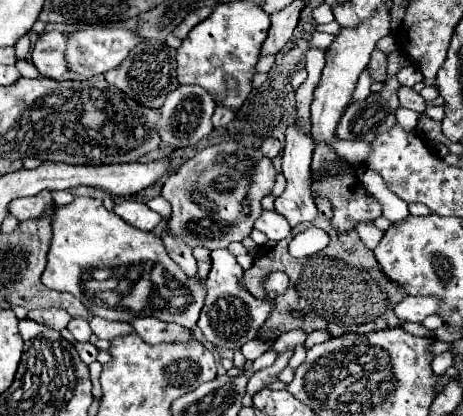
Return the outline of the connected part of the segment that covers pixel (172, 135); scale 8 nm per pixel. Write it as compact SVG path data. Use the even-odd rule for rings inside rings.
M201 86L175 88L165 100L161 108L161 120L157 124L157 130L161 134L161 148L167 144L175 144L177 148L197 144L201 138L205 138L213 130L213 124L211 124L213 110L215 110L213 96L207 90L201 90Z

